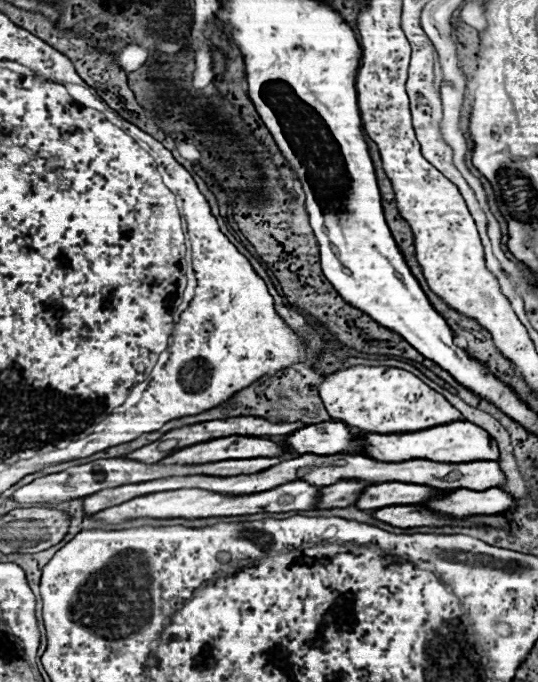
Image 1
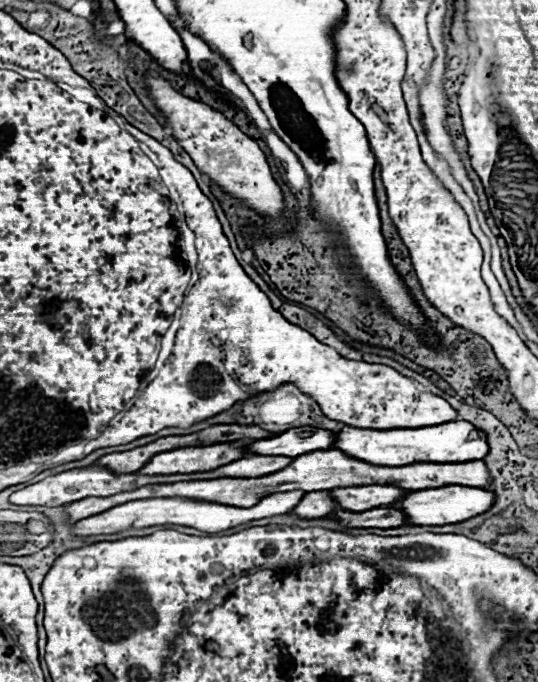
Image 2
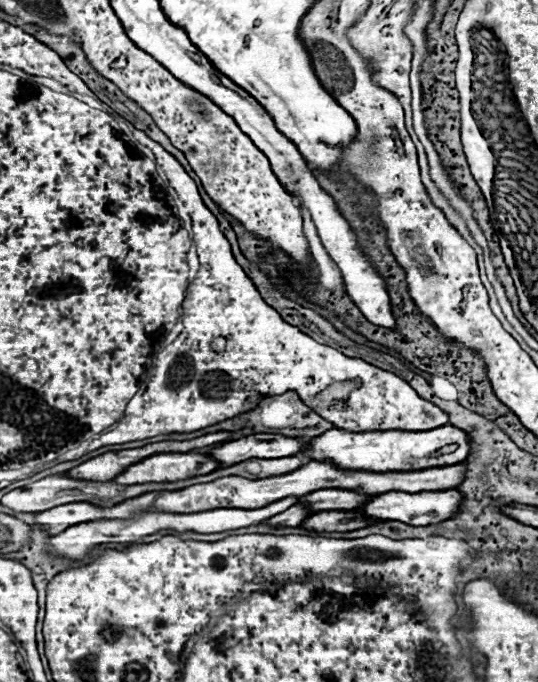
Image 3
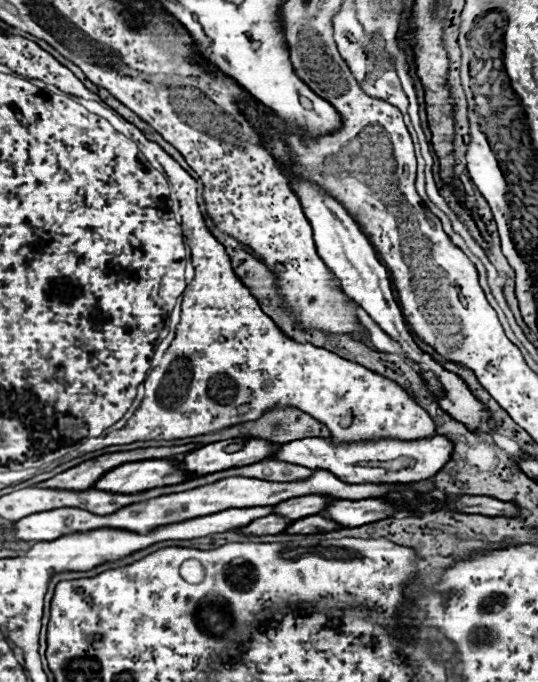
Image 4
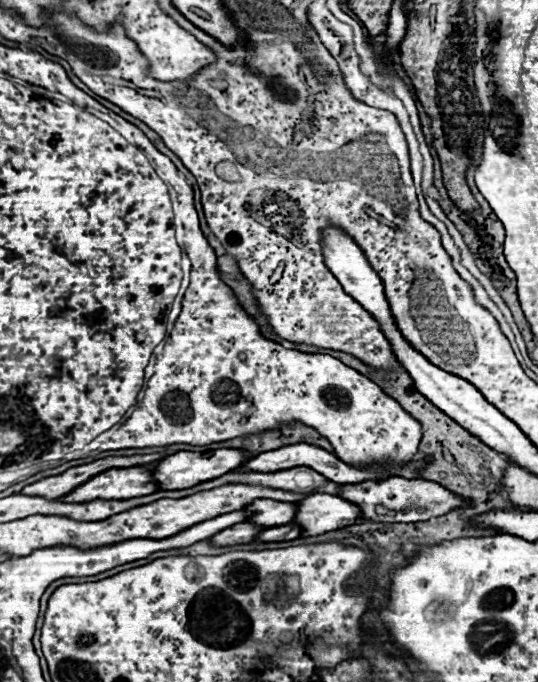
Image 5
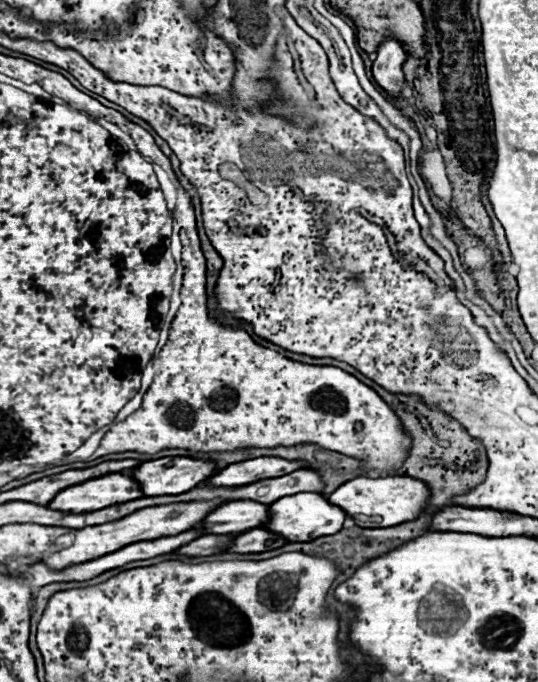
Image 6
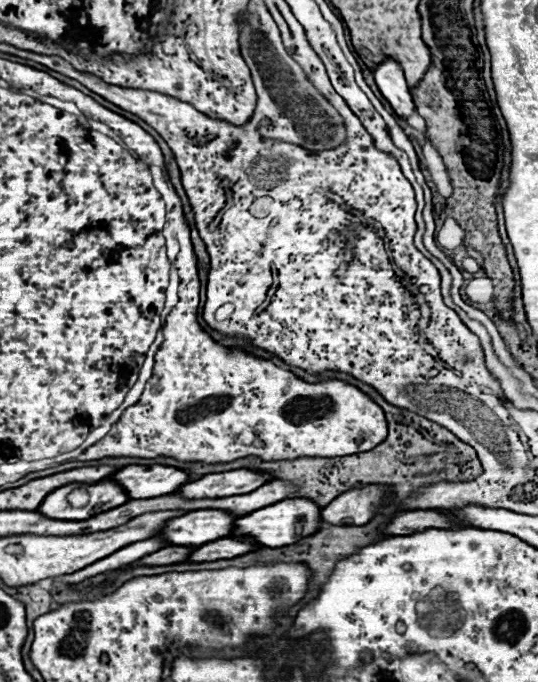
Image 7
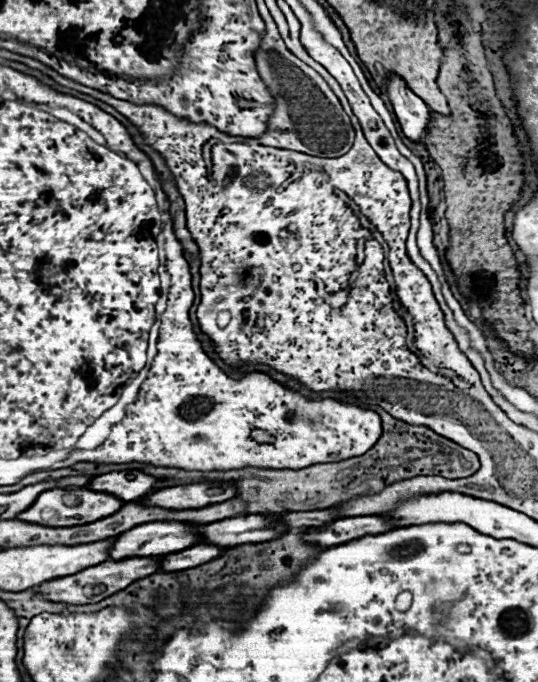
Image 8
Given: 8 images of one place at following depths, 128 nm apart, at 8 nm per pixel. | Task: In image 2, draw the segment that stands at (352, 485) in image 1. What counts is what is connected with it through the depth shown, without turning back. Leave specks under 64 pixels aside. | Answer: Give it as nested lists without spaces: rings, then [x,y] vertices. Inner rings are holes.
[[[318,490],[318,492],[308,492],[300,504],[290,512],[290,514],[296,514],[304,520],[312,520],[312,518],[322,518],[322,516],[328,516],[328,512],[336,510],[336,502],[332,500],[330,492],[326,490]]]

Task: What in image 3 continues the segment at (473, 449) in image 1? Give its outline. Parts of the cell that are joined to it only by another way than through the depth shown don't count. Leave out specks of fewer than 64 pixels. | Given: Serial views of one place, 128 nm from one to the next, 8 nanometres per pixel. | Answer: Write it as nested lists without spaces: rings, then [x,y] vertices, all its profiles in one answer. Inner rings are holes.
[[[446,424],[426,432],[404,432],[404,430],[384,430],[384,432],[344,432],[332,428],[330,432],[312,438],[302,450],[310,460],[330,460],[338,468],[362,468],[364,472],[412,472],[434,466],[450,466],[462,462],[470,454],[466,432]]]

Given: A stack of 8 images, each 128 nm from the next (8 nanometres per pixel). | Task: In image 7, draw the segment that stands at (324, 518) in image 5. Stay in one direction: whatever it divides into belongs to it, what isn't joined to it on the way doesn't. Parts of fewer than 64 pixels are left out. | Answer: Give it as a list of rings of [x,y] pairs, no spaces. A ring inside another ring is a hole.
[[[290,498],[290,500],[276,502],[272,506],[260,508],[256,512],[250,512],[246,516],[240,516],[230,536],[234,538],[246,536],[248,540],[254,540],[262,546],[288,546],[304,536],[314,534],[318,528],[320,528],[320,508],[306,498]]]

